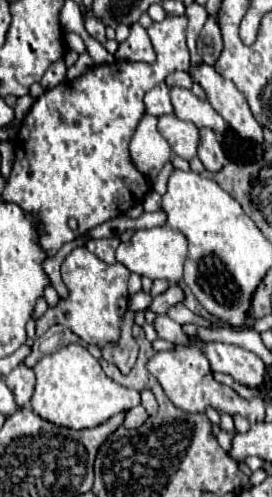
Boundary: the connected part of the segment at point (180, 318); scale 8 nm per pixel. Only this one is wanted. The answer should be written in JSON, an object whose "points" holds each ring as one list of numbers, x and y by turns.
{"points":[[174,304,174,306,170,306,166,314,168,314,174,322,178,322,178,324,198,324,198,326,204,326,204,328,212,328,212,324,210,324,208,320,204,320,204,318,200,318,198,314,190,312,184,304]]}

